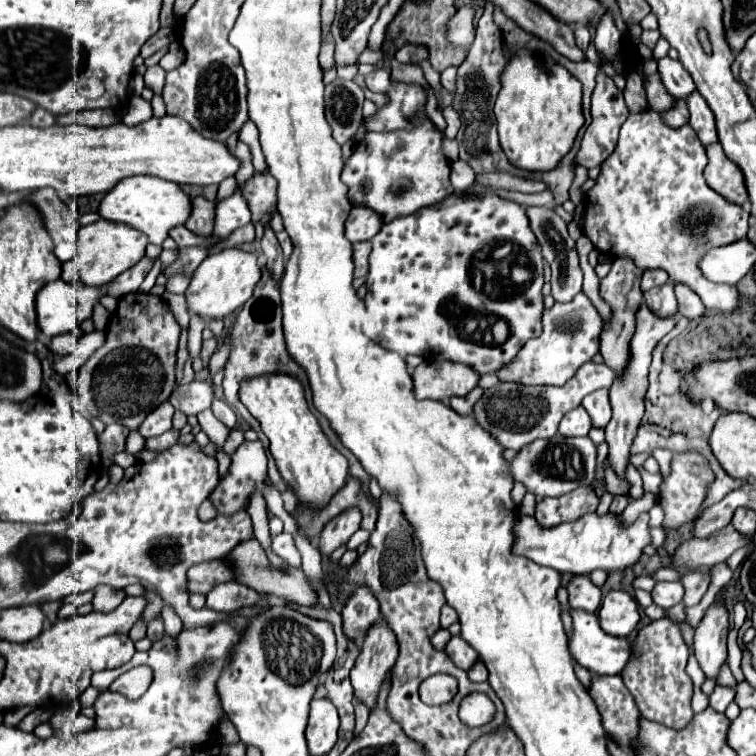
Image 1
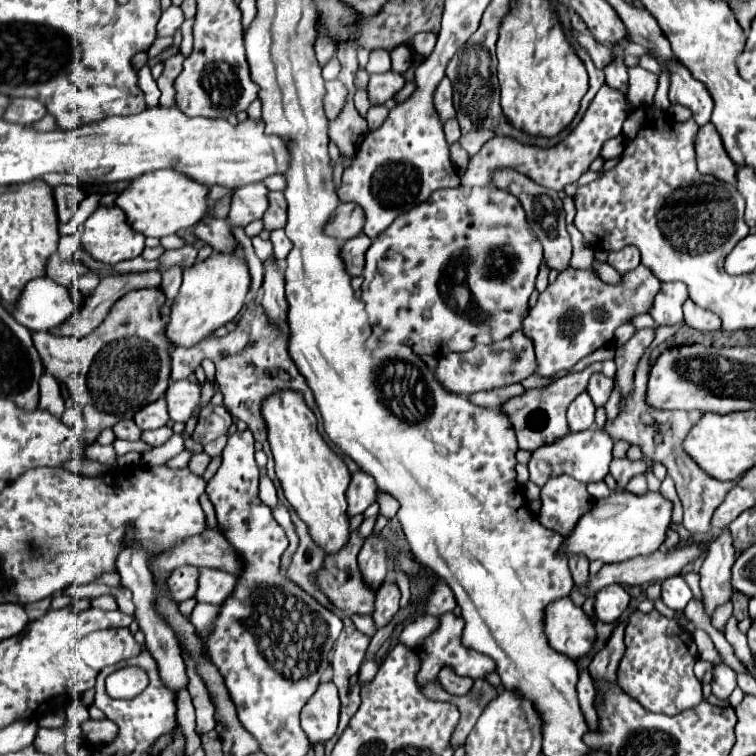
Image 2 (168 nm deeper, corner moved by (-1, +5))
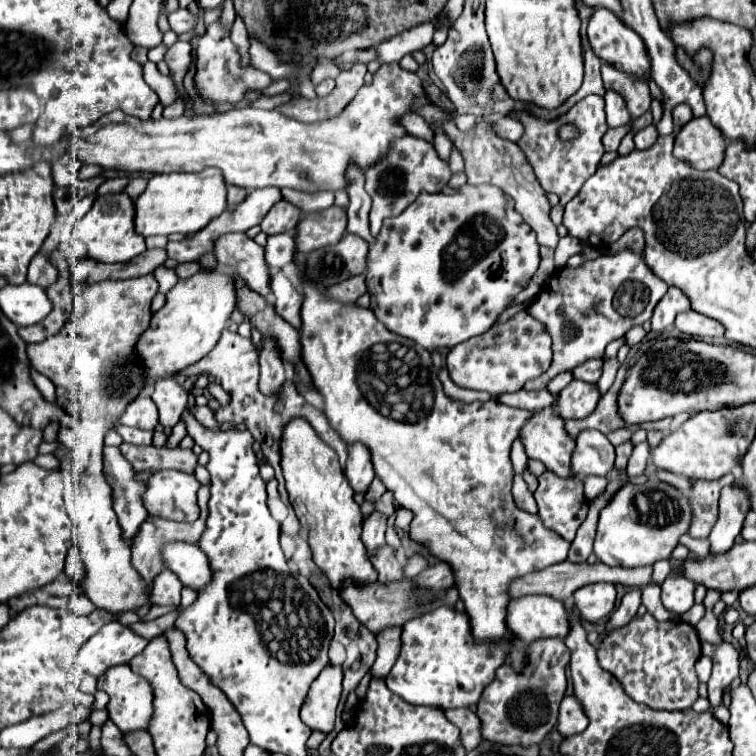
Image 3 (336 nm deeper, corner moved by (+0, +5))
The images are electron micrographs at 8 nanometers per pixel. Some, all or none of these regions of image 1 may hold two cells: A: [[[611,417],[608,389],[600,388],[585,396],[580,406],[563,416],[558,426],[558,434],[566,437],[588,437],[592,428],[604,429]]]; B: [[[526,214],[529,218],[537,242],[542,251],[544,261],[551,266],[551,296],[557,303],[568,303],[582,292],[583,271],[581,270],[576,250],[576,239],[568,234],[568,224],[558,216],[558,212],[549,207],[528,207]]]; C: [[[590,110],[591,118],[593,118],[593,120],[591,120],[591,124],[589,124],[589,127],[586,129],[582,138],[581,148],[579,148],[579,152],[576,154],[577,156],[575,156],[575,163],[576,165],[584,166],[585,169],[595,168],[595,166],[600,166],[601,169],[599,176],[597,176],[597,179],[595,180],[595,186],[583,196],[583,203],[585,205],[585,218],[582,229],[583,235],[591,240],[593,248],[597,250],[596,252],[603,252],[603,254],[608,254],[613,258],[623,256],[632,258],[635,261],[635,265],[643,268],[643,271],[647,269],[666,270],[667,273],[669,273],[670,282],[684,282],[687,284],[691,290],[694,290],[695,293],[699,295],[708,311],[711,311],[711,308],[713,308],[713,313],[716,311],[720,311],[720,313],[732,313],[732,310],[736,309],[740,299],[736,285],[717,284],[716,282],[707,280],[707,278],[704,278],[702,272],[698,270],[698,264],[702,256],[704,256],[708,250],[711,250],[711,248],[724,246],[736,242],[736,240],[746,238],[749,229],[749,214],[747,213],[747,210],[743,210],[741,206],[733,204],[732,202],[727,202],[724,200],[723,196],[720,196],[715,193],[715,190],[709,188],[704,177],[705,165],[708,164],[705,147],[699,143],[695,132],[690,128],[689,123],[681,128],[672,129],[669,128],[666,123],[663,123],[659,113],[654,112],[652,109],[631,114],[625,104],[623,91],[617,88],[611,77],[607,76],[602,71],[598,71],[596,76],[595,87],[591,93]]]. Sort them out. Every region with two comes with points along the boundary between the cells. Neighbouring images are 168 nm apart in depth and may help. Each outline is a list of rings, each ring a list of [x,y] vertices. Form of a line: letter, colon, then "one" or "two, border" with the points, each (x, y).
A: two, border (582, 405), (589, 416), (592, 427)
B: one
C: two, border (629, 112), (625, 121), (620, 126), (614, 149), (600, 165)

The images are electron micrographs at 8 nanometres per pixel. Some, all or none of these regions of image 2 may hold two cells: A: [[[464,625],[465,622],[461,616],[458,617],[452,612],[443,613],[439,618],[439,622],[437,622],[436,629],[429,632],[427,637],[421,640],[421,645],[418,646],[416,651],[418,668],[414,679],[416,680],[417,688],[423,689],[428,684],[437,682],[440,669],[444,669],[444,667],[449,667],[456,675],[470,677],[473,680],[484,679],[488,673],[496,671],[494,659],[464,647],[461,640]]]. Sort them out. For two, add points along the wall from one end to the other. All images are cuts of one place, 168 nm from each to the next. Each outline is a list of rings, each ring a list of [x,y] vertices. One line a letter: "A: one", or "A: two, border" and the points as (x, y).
A: one

